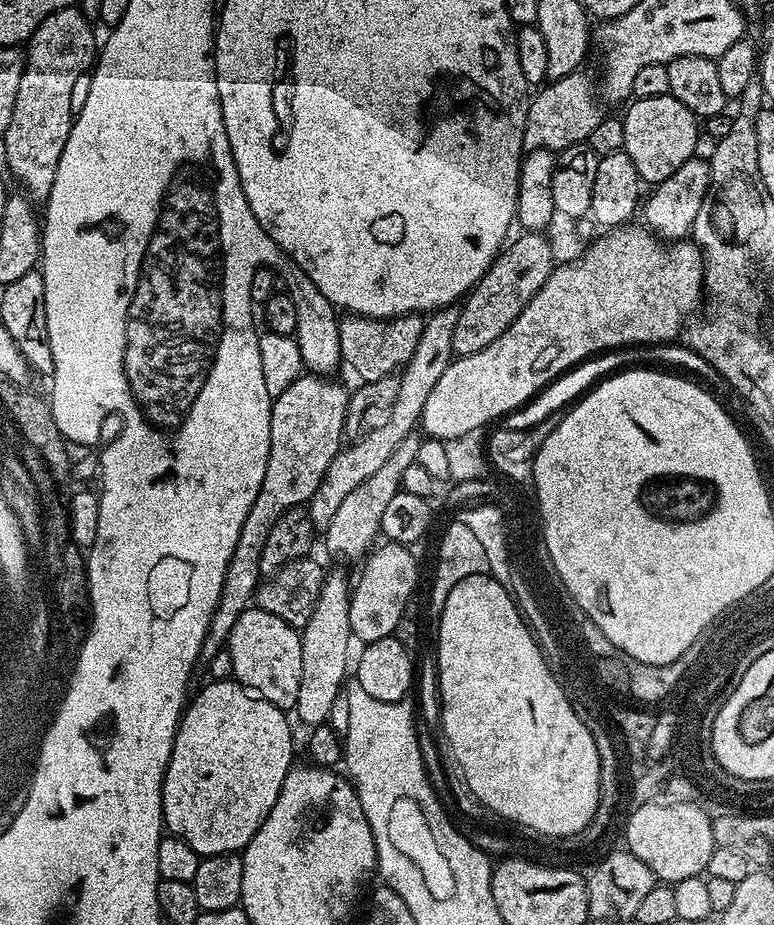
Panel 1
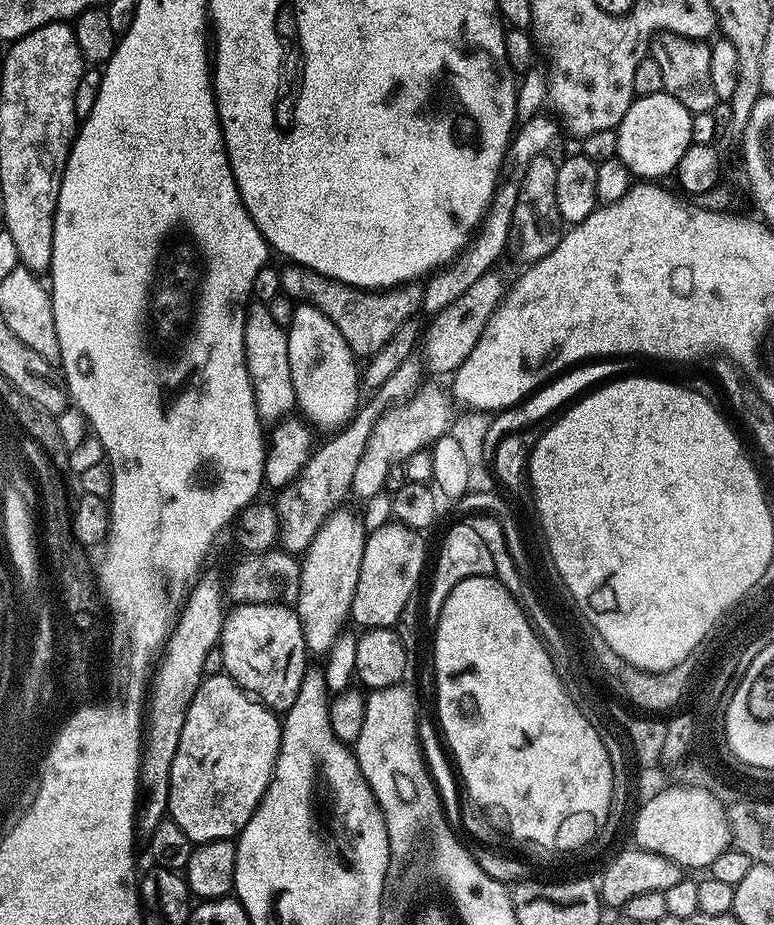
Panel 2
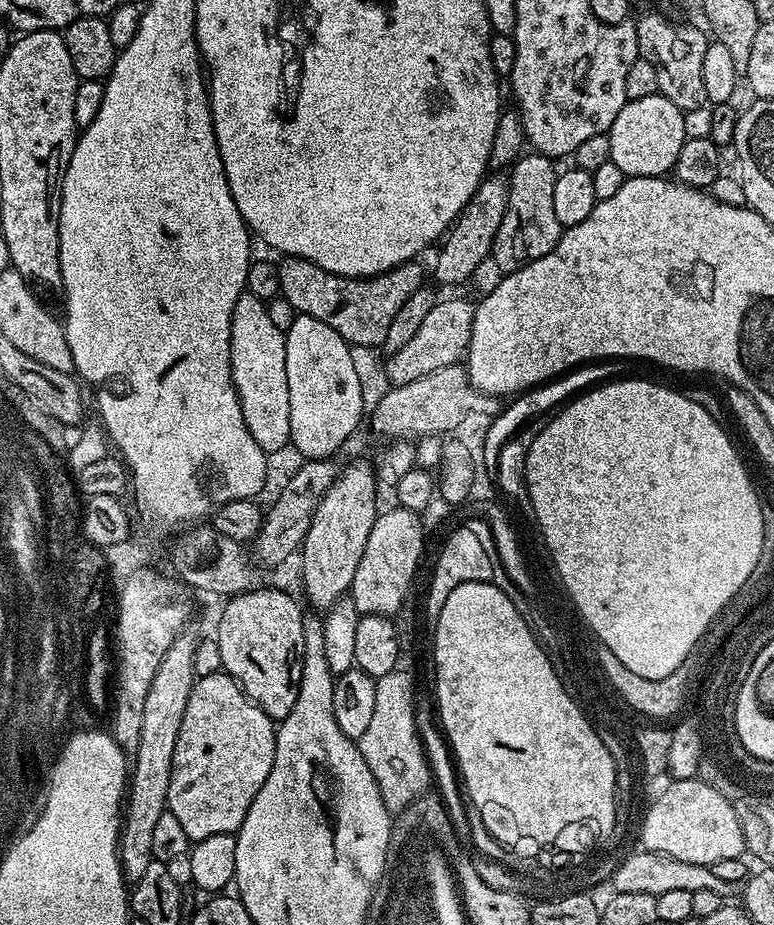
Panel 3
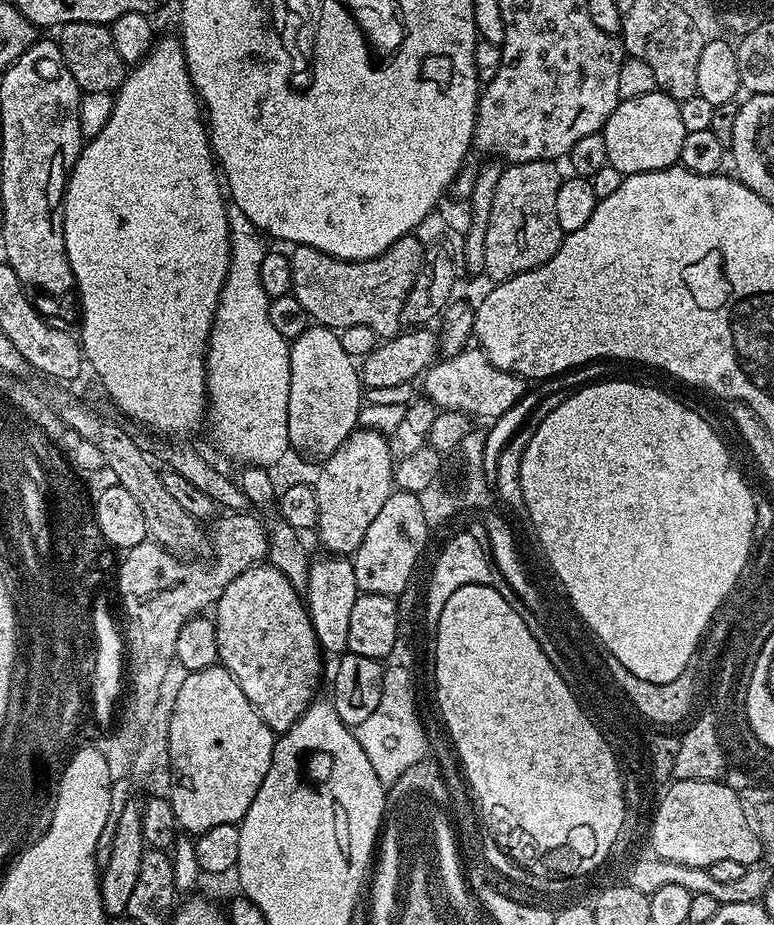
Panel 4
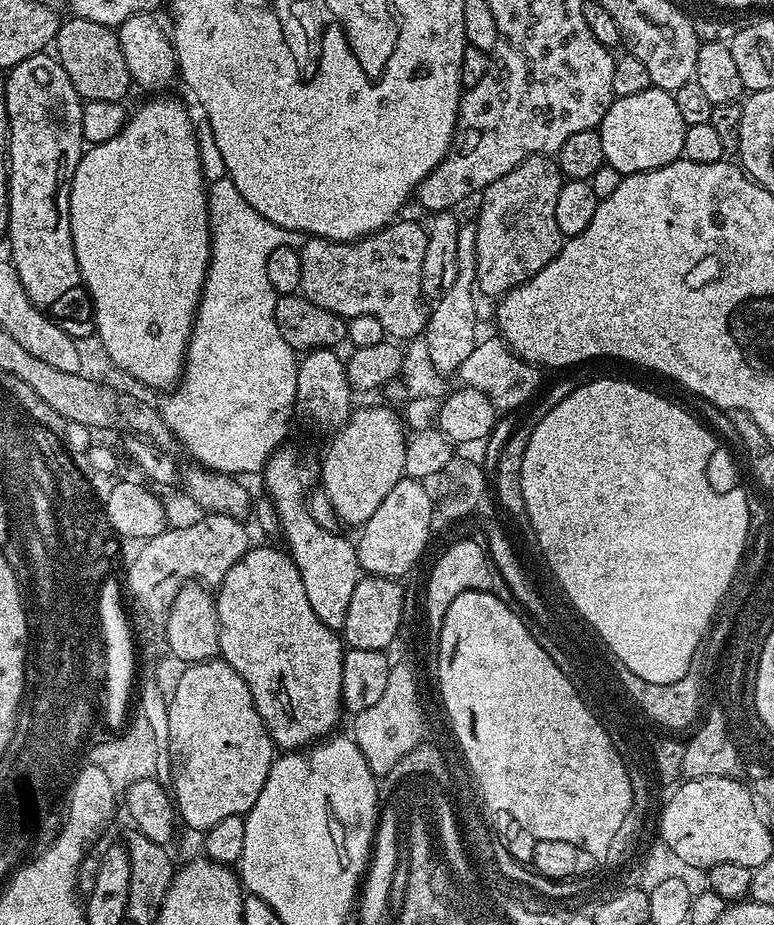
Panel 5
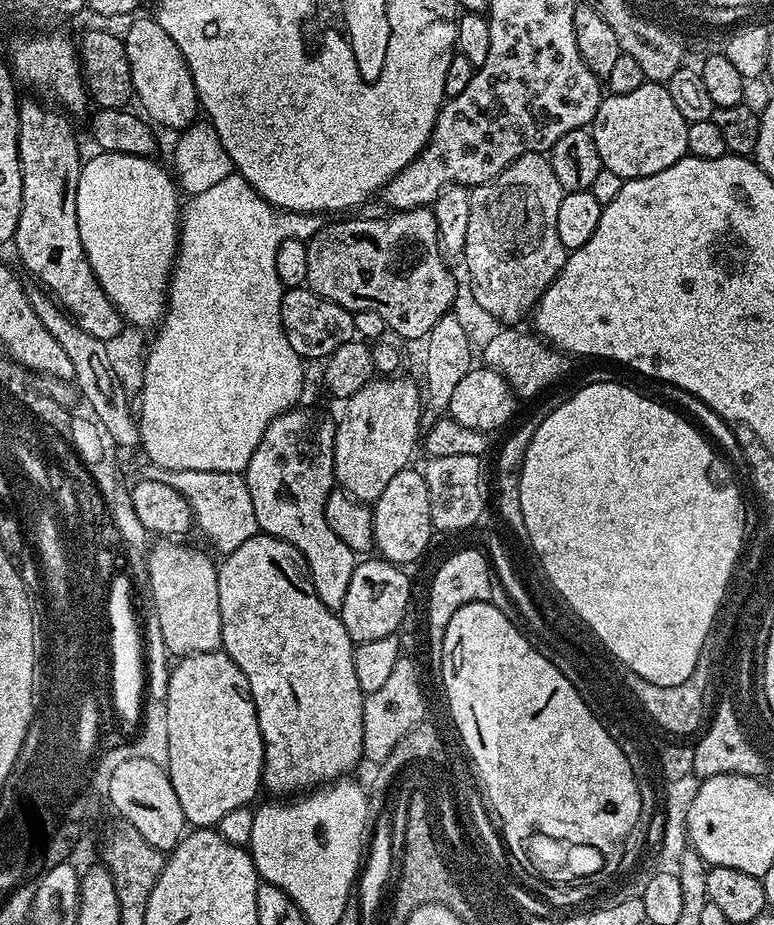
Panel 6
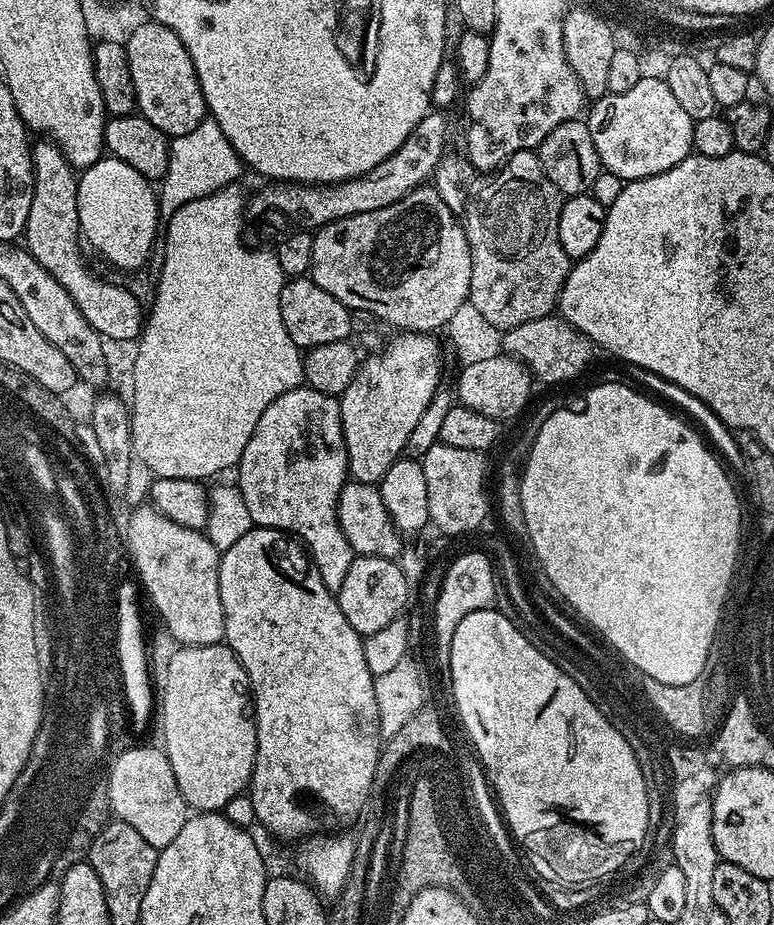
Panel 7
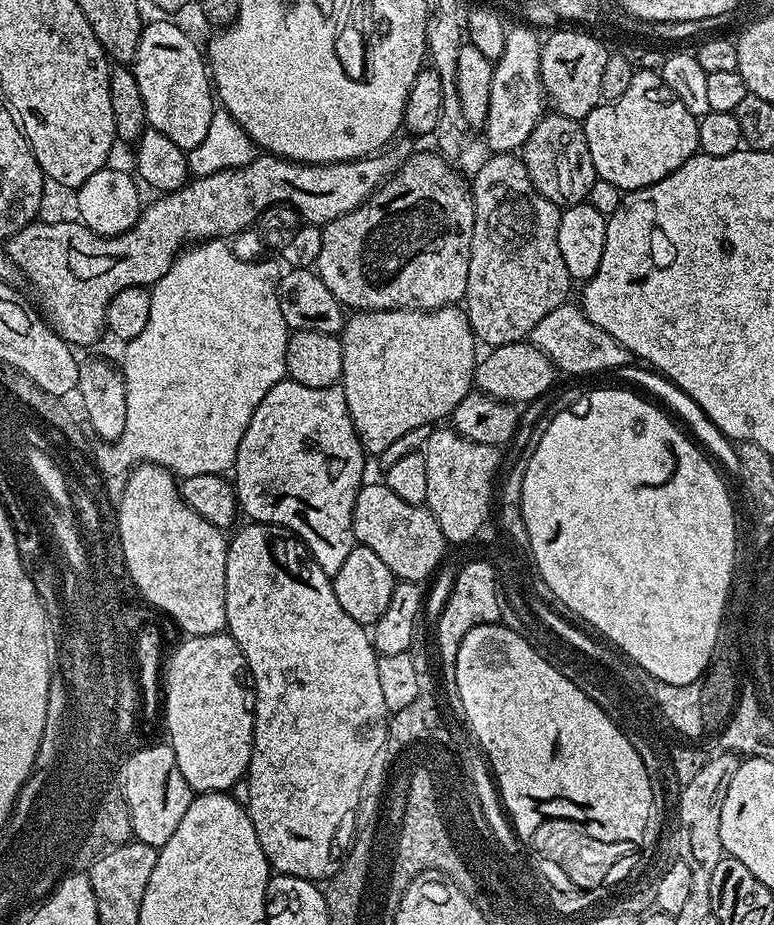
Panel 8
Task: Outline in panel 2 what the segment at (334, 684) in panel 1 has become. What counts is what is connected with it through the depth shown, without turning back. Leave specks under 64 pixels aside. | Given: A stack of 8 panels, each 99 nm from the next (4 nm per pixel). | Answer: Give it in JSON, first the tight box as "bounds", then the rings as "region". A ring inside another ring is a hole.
{"bounds":[294,510,366,657],"region":[[[337,510],[330,514],[322,530],[314,536],[314,542],[310,542],[308,551],[302,556],[299,598],[294,605],[294,611],[300,617],[300,625],[304,631],[304,646],[313,657],[323,657],[331,651],[336,639],[345,631],[352,615],[352,603],[358,586],[358,570],[362,570],[362,554],[366,539],[364,521],[359,515],[354,516],[344,511]]]}

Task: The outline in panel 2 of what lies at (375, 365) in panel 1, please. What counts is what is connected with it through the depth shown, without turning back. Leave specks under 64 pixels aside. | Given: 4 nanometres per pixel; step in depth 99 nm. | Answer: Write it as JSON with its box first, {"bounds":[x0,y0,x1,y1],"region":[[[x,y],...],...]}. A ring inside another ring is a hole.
{"bounds":[279,263,424,358],"region":[[[289,263],[284,267],[288,268],[279,269],[281,293],[296,302],[315,304],[326,318],[330,318],[330,322],[334,322],[334,326],[338,326],[342,338],[346,338],[346,346],[350,346],[357,358],[369,358],[382,350],[402,325],[421,315],[424,306],[424,289],[416,282],[387,290],[365,290],[337,280],[327,280],[301,264]]]}

